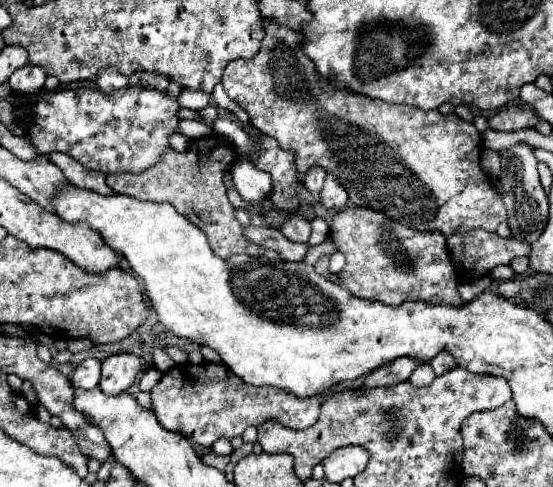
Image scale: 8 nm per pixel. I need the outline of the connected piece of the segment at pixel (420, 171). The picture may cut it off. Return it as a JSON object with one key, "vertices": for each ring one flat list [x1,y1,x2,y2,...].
{"vertices":[[268,18,262,22,266,30,264,46,250,60,232,60,224,68,222,84,226,94,248,112,250,122,262,134,272,136,280,146,296,154,300,178,304,178,310,166,320,164,340,180,352,204,378,210,414,230,440,230,444,236,456,230,478,228,496,232,498,224,506,220,506,208,492,186,480,186,488,178,480,168,482,138,472,122,466,122,456,114,444,116,438,110,426,112,416,106,388,104,384,100,350,92,348,88,336,88,316,74,314,64,304,56,302,48,306,38,302,38,302,32,280,26]]}

